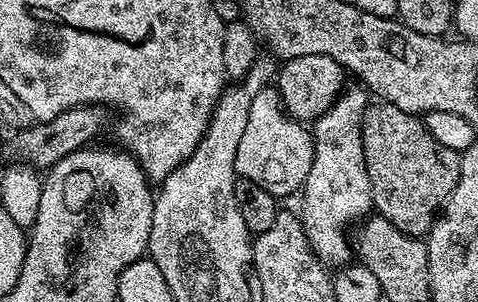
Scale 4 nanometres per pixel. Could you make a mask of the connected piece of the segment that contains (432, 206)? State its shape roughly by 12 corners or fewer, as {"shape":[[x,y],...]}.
{"shape":[[377,101],[363,117],[376,214],[428,236],[460,154],[418,116]]}

